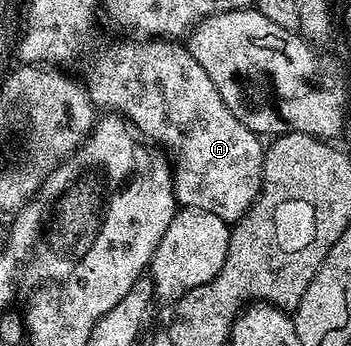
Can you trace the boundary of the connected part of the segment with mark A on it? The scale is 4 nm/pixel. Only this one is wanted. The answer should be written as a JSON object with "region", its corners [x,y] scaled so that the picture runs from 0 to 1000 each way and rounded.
{"region":[[[450,107],[396,121],[407,124],[339,124],[288,150],[282,173],[248,205],[248,260],[305,315],[348,332],[422,416],[456,413],[467,425],[462,434],[493,474],[499,584],[513,601],[618,616],[652,650],[678,645],[726,590],[749,532],[755,413],[630,292],[618,246],[595,234],[595,211],[561,188],[530,133]]]}

